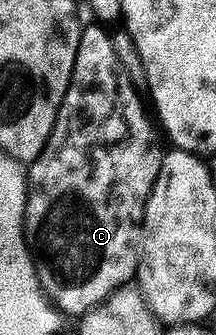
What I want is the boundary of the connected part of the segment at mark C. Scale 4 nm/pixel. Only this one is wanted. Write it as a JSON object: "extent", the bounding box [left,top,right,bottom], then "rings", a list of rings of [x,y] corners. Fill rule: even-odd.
{"extent":[23,22,164,318],"rings":[[[91,22],[88,28],[86,25],[80,31],[77,58],[73,62],[73,74],[71,75],[69,86],[65,90],[65,98],[57,110],[57,118],[53,122],[53,130],[49,134],[49,138],[45,142],[39,157],[31,161],[26,169],[27,205],[23,215],[23,234],[27,237],[27,249],[35,258],[35,269],[44,292],[54,301],[60,313],[67,314],[67,312],[72,312],[75,318],[82,317],[83,313],[88,312],[90,308],[96,308],[102,300],[107,299],[108,294],[124,287],[130,281],[127,279],[130,276],[132,279],[136,275],[141,255],[140,249],[137,247],[137,233],[143,223],[143,211],[147,205],[147,199],[151,196],[151,187],[154,186],[157,174],[161,170],[164,154],[164,149],[162,147],[159,148],[160,133],[157,131],[156,121],[153,119],[145,100],[145,105],[143,105],[143,100],[139,97],[142,96],[140,89],[132,84],[129,74],[123,69],[121,62],[117,62],[117,54],[113,54],[113,42],[108,29],[105,30],[103,28],[106,27]]]}

